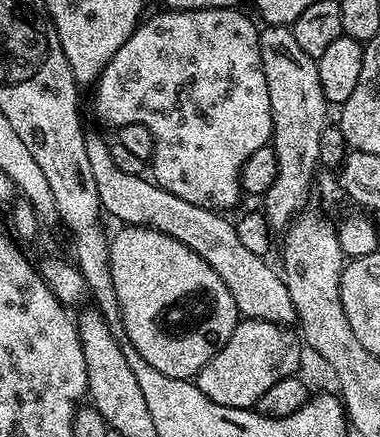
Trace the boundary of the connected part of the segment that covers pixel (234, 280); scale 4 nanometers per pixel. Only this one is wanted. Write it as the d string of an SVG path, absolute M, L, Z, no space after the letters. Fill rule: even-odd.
M87 133L86 151L92 177L96 179L96 193L100 195L102 209L109 217L111 214L118 224L147 226L159 230L172 236L174 240L180 240L180 244L192 248L192 252L196 252L196 256L200 256L200 260L207 262L212 272L216 272L216 276L224 280L243 319L255 318L285 327L297 323L296 308L285 287L283 275L275 267L274 271L263 255L244 248L240 236L236 236L234 222L226 219L229 217L225 213L200 208L200 204L188 204L188 200L172 196L172 192L149 177L123 172L112 160L108 142L98 134Z

